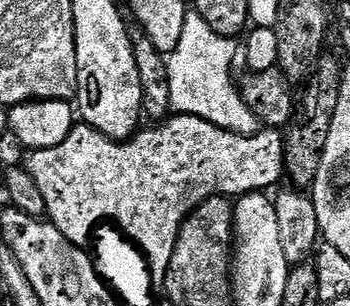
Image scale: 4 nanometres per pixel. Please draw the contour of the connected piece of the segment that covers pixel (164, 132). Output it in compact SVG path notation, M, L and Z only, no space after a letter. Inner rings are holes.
M175 114L173 117L167 118L165 121L159 122L150 128L152 128L151 131L142 129L131 135L129 139L119 141L117 139L109 139L107 135L100 134L94 127L76 125L70 130L68 137L64 141L60 141L60 145L49 147L48 149L40 149L39 151L30 151L27 154L26 161L24 161L24 168L32 175L36 185L39 186L42 196L44 196L46 215L52 220L54 227L60 229L60 233L64 233L65 238L83 240L86 232L90 229L90 224L94 223L94 220L107 215L116 215L122 223L126 224L126 227L129 227L129 231L133 232L138 240L141 240L143 247L146 247L150 255L153 256L157 272L161 273L163 272L163 267L166 267L167 260L171 258L174 237L180 233L186 216L191 211L195 211L204 201L208 201L217 194L227 197L241 197L251 193L262 193L270 189L266 187L274 187L281 179L284 179L286 175L286 141L283 132L278 129L263 129L257 135L237 135L231 131L220 129L200 117L192 117L191 115Z

